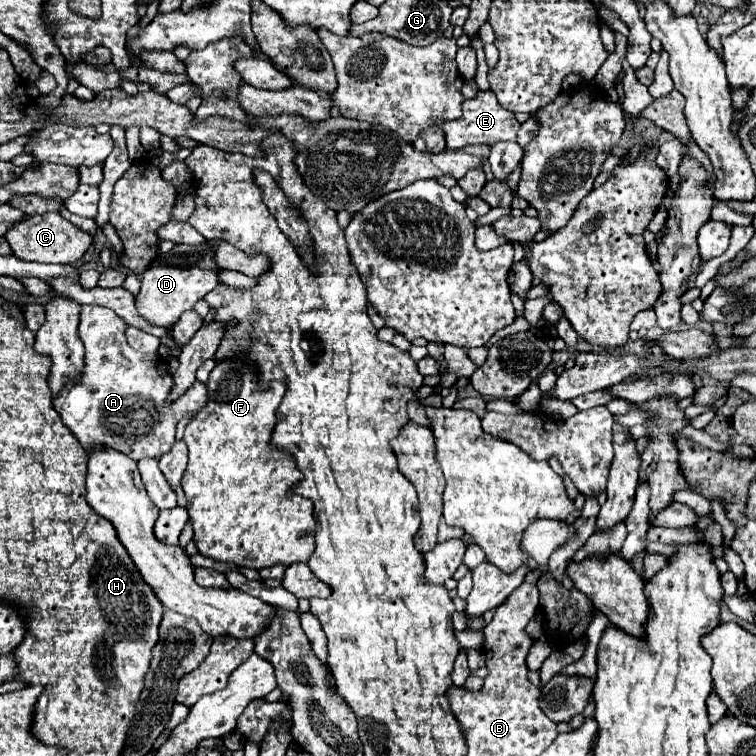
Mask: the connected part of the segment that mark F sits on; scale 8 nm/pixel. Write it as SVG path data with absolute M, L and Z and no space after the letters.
M234 357L216 361L208 381L208 401L186 425L184 441L190 449L188 467L182 477L182 489L188 499L188 515L194 525L194 539L198 551L204 557L212 557L222 563L234 563L238 567L264 569L276 563L292 565L308 561L314 551L314 505L308 499L292 493L290 489L302 481L294 457L288 451L274 449L270 437L276 425L276 409L286 393L284 381L272 381L266 391L262 391L258 373L250 361Z

